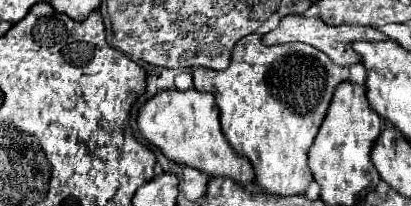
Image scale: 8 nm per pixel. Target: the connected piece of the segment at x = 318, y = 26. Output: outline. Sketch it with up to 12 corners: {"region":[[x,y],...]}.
{"region":[[284,16],[262,42],[310,44],[338,66],[360,56],[356,40],[390,40],[366,26],[330,26],[320,18]]}

